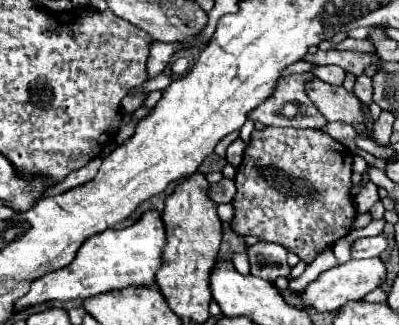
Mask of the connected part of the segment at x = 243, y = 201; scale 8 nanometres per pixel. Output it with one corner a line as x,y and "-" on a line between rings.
265,127
253,131
243,153
243,163
237,169
235,185
237,195
233,199
235,217
231,227
239,235
255,235
263,241
279,243
289,251
295,251
303,261
311,263
313,257
333,247
333,243
351,231
355,219
355,207
349,197
351,187
353,153
319,129
279,129

